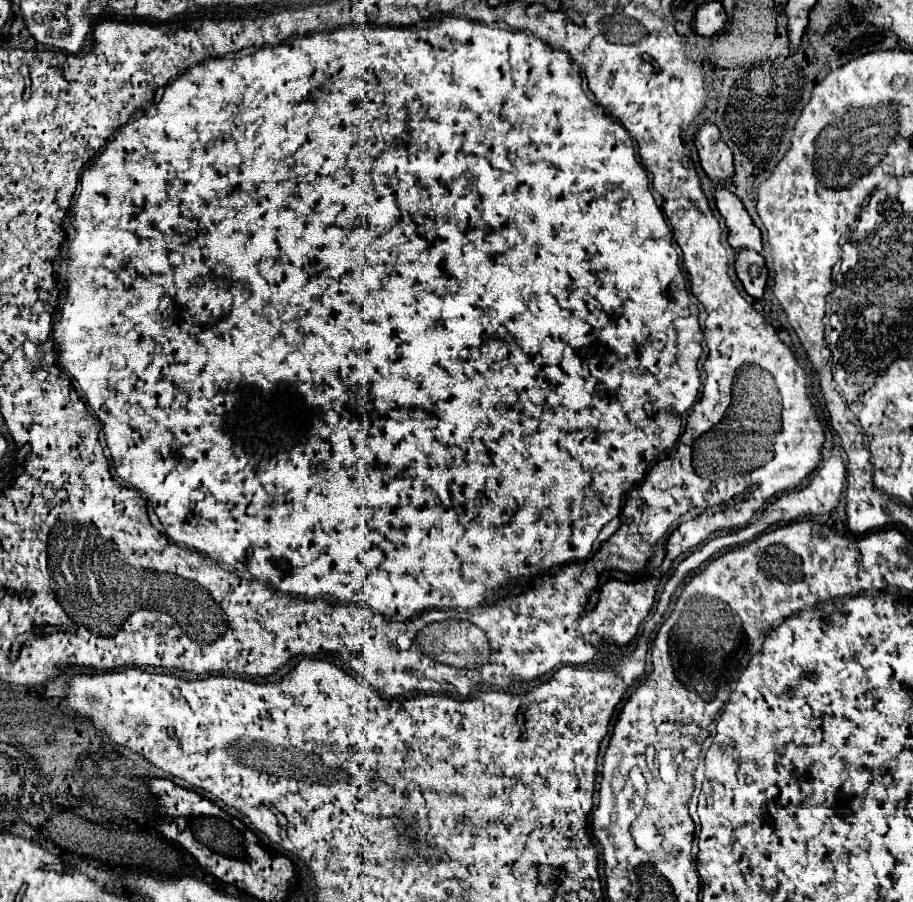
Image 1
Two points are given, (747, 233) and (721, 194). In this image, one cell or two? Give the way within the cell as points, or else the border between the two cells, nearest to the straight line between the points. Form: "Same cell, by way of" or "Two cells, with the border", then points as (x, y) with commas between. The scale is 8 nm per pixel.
Same cell, by way of (733, 214)

